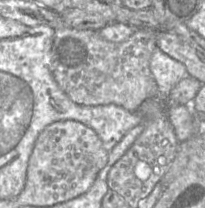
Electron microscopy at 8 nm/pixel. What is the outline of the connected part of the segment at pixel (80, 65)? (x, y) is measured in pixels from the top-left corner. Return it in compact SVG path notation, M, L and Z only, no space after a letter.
M64 26L61 29L54 29L54 37L50 52L50 69L52 75L57 82L60 89L74 102L86 105L86 106L98 106L98 105L108 105L115 104L125 108L131 112L137 112L140 106L148 99L154 98L158 95L157 84L152 76L150 69L150 59L153 51L158 47L157 46L157 29L153 28L135 28L135 32L124 42L115 43L105 40L101 37L98 31L94 30L80 30Z

